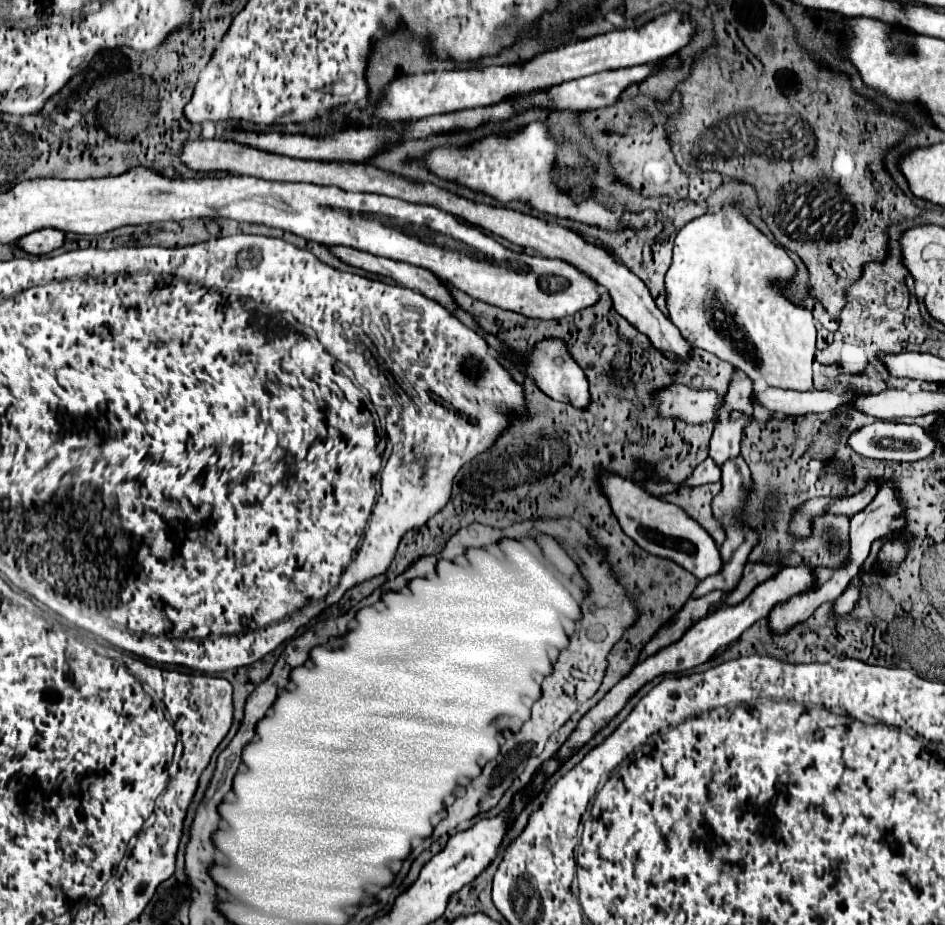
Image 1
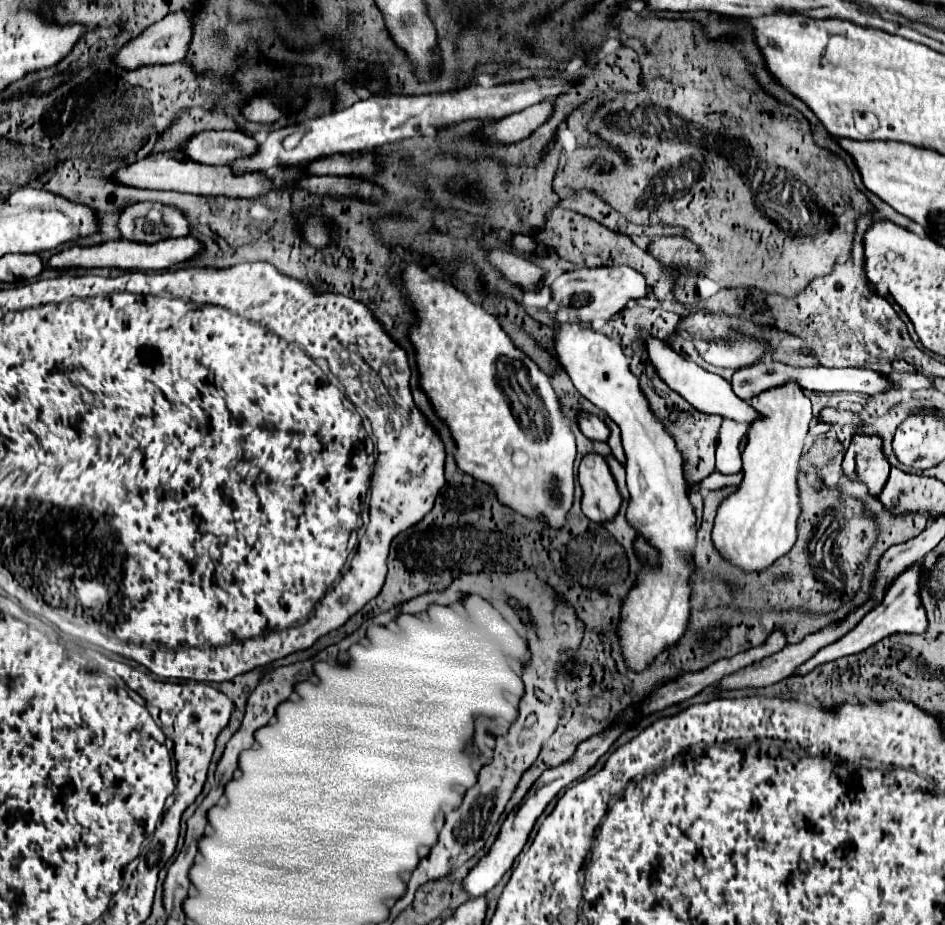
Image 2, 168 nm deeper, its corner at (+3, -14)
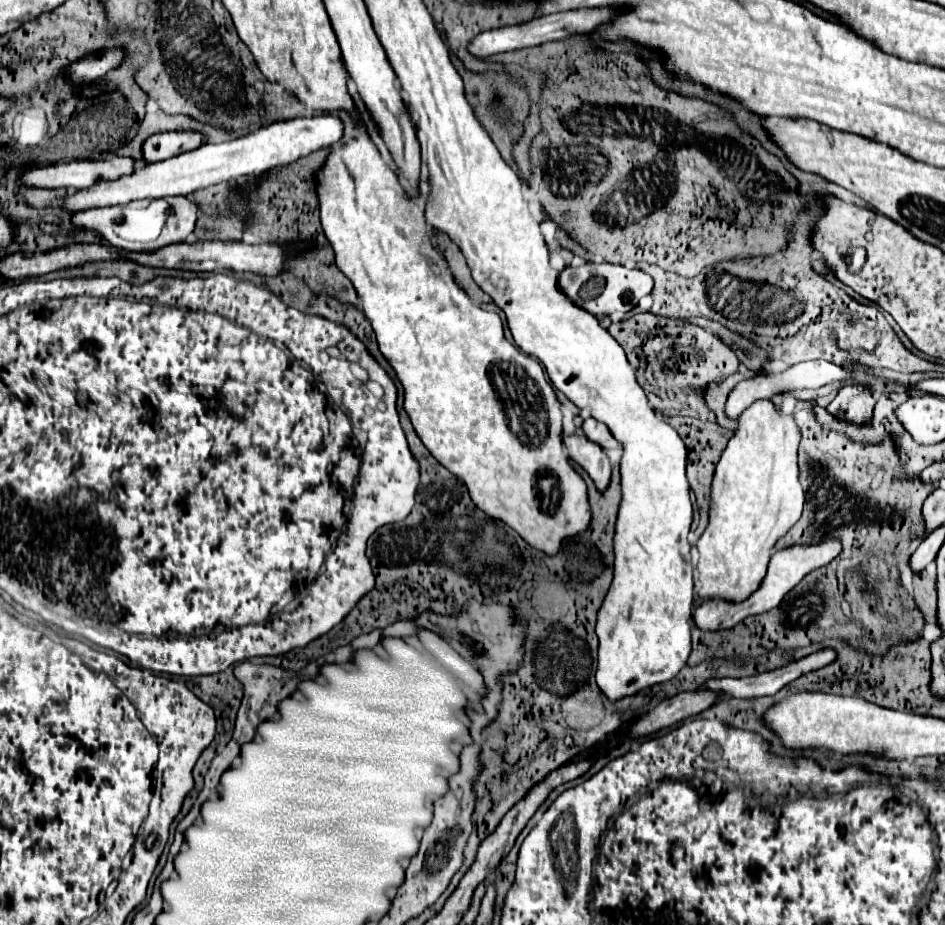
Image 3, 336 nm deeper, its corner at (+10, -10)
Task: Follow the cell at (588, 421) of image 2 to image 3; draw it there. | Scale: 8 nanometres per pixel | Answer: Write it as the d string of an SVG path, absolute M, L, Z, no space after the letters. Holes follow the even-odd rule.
M586 418L582 424L582 430L588 440L592 440L594 444L598 444L602 448L622 448L620 442L608 432L608 426L594 420L594 418Z

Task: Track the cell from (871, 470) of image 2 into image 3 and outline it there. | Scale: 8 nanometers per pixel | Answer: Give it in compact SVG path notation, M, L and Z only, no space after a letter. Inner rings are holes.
M846 384L838 396L828 404L828 412L836 418L848 420L852 426L866 426L872 418L876 400L870 390L860 384Z

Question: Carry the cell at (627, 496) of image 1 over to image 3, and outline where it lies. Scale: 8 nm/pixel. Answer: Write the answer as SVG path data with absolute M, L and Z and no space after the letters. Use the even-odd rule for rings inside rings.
M564 434L564 444L568 448L570 458L578 466L582 466L588 472L588 476L594 480L596 490L604 492L610 484L610 462L608 462L608 456L604 454L604 450L584 436Z

